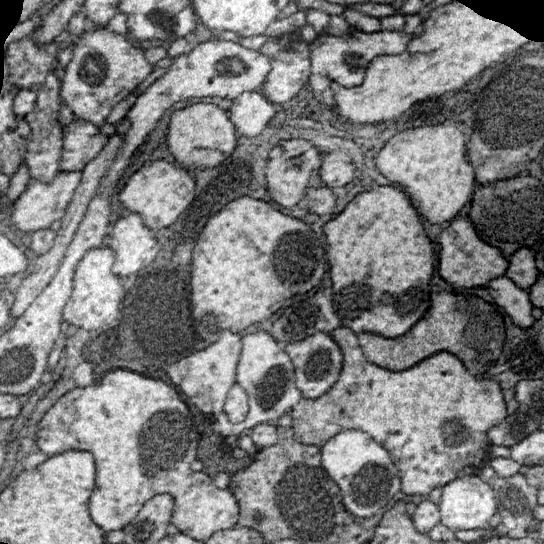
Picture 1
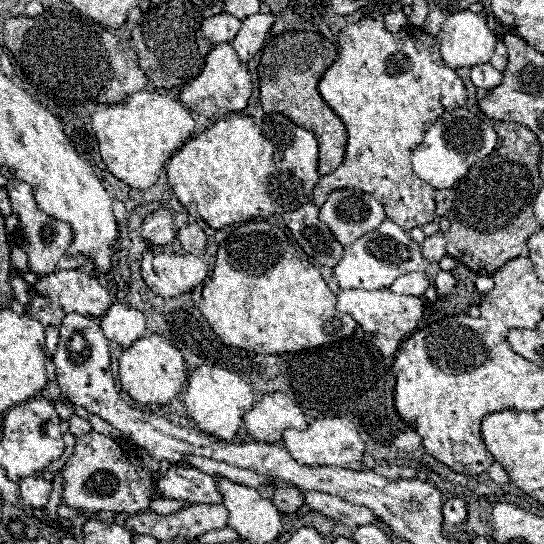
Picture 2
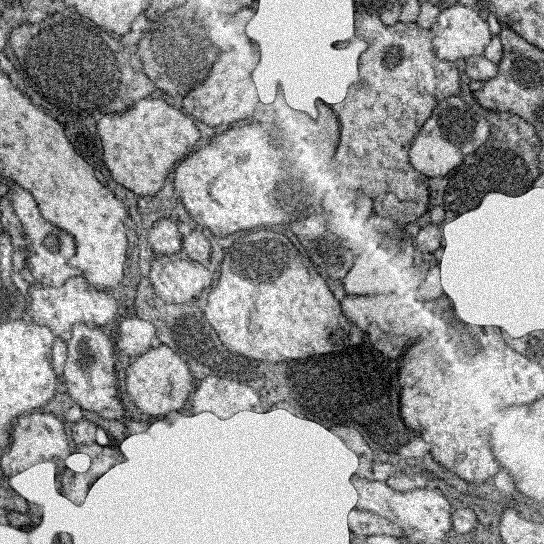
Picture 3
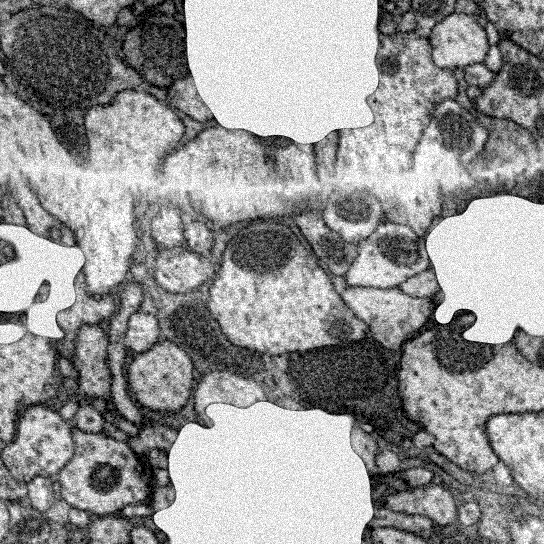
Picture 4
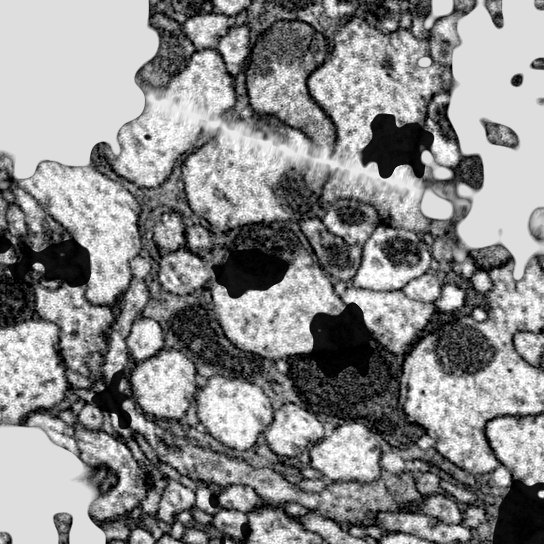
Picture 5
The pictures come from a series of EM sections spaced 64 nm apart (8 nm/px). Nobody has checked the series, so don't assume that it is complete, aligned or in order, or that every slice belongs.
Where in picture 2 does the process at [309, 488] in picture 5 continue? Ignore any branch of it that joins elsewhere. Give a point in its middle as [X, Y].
[287, 500]

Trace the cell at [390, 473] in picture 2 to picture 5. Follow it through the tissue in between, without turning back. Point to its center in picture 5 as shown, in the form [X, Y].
[427, 484]

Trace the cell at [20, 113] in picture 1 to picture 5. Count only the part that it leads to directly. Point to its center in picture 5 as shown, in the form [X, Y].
[141, 541]

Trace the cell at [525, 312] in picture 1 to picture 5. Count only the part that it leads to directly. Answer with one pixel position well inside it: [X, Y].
[235, 47]

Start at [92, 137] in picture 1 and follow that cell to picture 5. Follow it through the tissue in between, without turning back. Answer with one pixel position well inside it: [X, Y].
[241, 499]

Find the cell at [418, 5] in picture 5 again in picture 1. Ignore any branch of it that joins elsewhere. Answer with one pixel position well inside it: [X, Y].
[515, 500]

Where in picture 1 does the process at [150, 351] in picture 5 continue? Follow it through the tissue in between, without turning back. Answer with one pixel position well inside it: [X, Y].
[250, 114]

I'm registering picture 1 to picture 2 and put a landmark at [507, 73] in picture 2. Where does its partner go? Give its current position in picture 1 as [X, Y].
[425, 539]

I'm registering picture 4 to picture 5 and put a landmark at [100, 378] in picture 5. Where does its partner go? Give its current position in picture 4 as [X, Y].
[99, 375]

